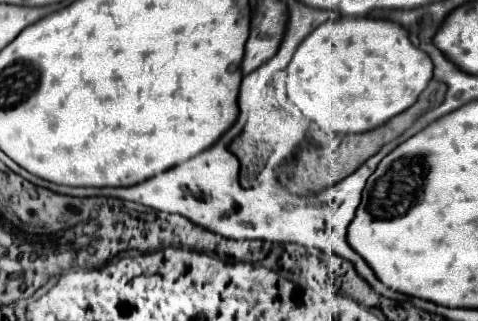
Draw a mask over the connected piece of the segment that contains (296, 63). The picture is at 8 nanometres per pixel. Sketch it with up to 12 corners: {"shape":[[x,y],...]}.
{"shape":[[339,18],[299,44],[287,96],[357,134],[413,106],[431,58],[401,24]]}

